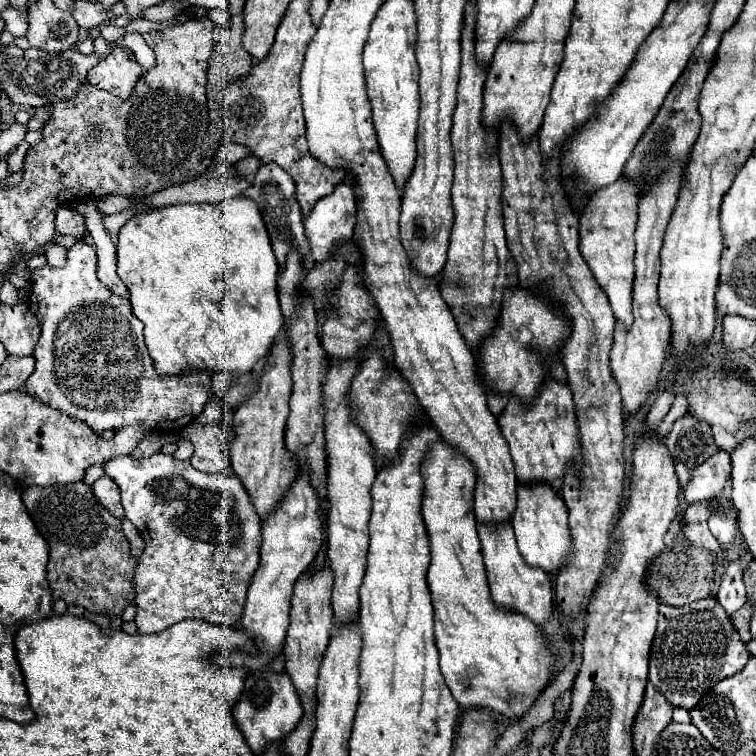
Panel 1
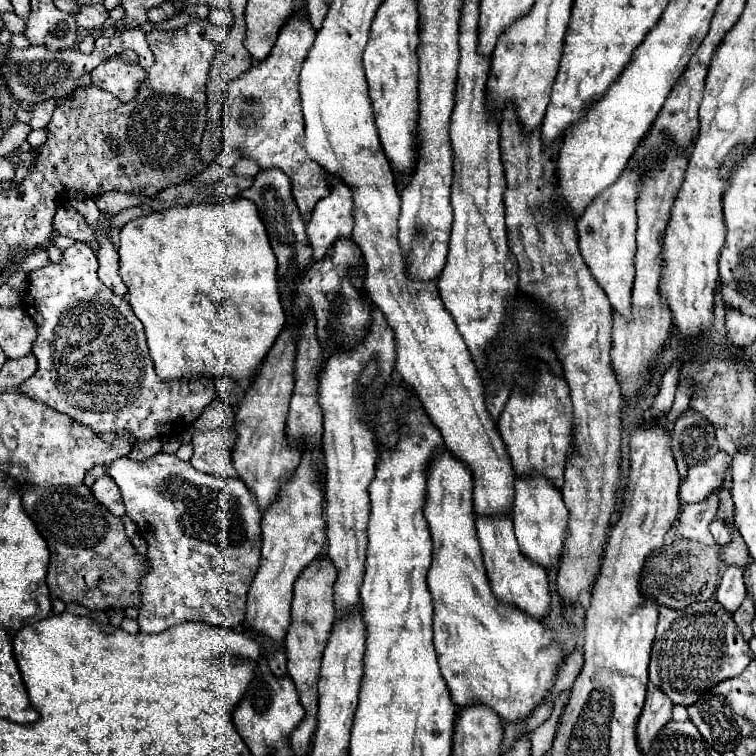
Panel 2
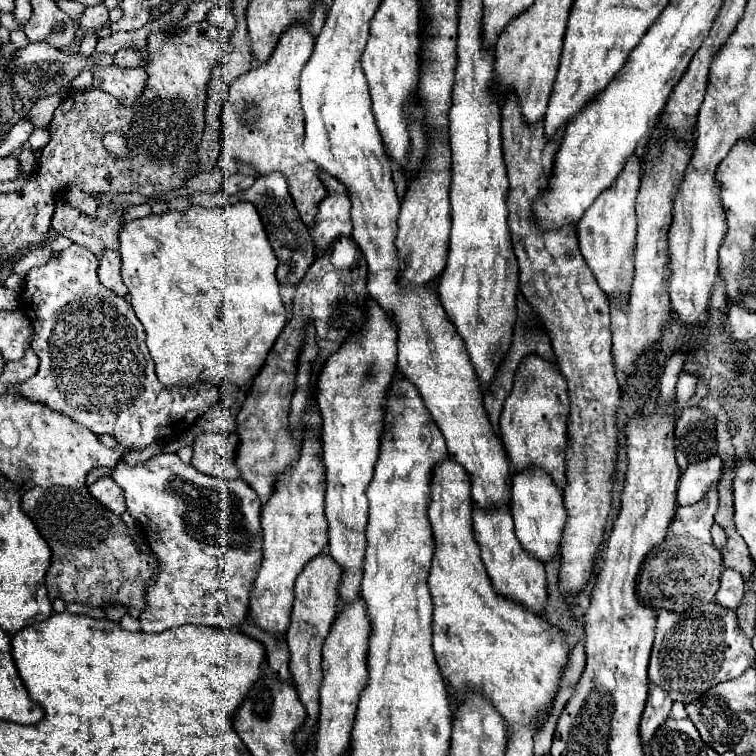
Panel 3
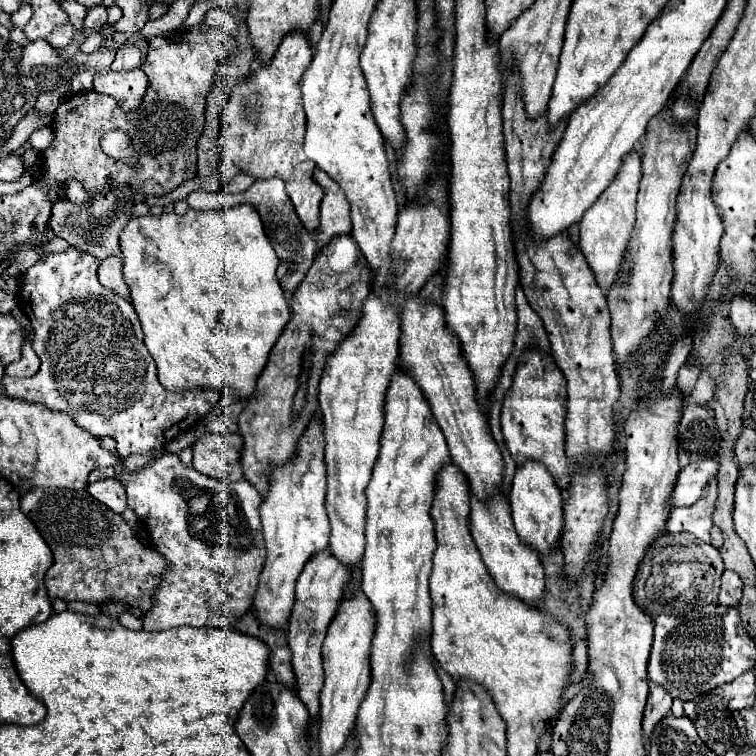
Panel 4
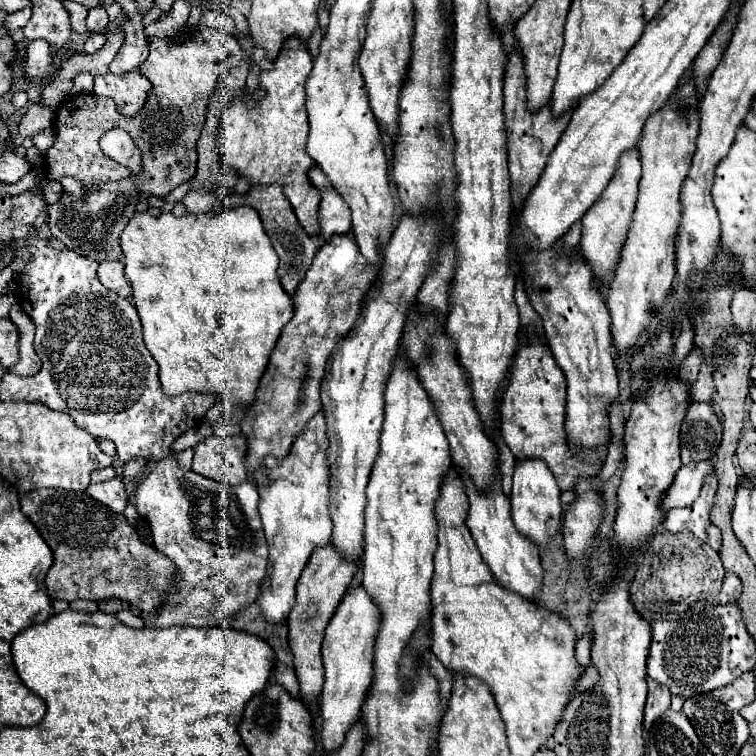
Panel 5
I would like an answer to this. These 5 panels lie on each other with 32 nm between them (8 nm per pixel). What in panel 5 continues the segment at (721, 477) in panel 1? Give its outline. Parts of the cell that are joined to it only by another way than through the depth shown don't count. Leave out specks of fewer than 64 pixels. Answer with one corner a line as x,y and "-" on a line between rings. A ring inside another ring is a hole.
690,462
688,466
682,466
676,476
672,486
666,490
666,494
660,500
660,508
672,510
678,506
690,506
698,494
700,494
700,486
704,482
704,474
708,474
708,470
712,470
712,462

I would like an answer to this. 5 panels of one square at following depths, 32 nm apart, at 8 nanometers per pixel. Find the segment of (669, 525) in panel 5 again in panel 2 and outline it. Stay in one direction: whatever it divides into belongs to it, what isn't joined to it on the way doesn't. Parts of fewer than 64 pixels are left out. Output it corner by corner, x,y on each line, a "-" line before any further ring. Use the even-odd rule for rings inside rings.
712,492
706,500
698,502
698,504
680,506
680,514
678,514
674,528
678,530
680,536
688,536
692,540
716,546
716,542
708,530
712,518
716,516
716,510
718,510
718,496

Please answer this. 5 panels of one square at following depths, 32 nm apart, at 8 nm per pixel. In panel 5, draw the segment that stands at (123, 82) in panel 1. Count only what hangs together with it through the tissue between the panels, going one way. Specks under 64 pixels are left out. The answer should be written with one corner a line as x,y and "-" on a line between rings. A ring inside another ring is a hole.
140,72
122,74
122,76
104,74
104,76
94,78
92,92
96,96
112,98
116,102
116,110
122,116
130,118
146,104
148,92
150,92
150,82

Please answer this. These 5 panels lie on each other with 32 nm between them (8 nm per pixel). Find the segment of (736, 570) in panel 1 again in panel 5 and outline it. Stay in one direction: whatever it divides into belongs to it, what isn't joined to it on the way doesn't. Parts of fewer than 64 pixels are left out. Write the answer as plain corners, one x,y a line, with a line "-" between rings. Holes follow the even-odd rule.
726,572
724,576
724,584
722,584
722,592
720,592
720,604
732,604
738,602
742,594
742,582
736,574

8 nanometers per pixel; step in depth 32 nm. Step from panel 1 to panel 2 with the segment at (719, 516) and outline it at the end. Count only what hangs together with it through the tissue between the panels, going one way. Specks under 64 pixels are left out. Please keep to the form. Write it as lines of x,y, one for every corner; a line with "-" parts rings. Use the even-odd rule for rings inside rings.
714,520
712,526
710,526
710,532
712,532
718,546
726,546
730,542
730,530
728,530
728,526
724,522

